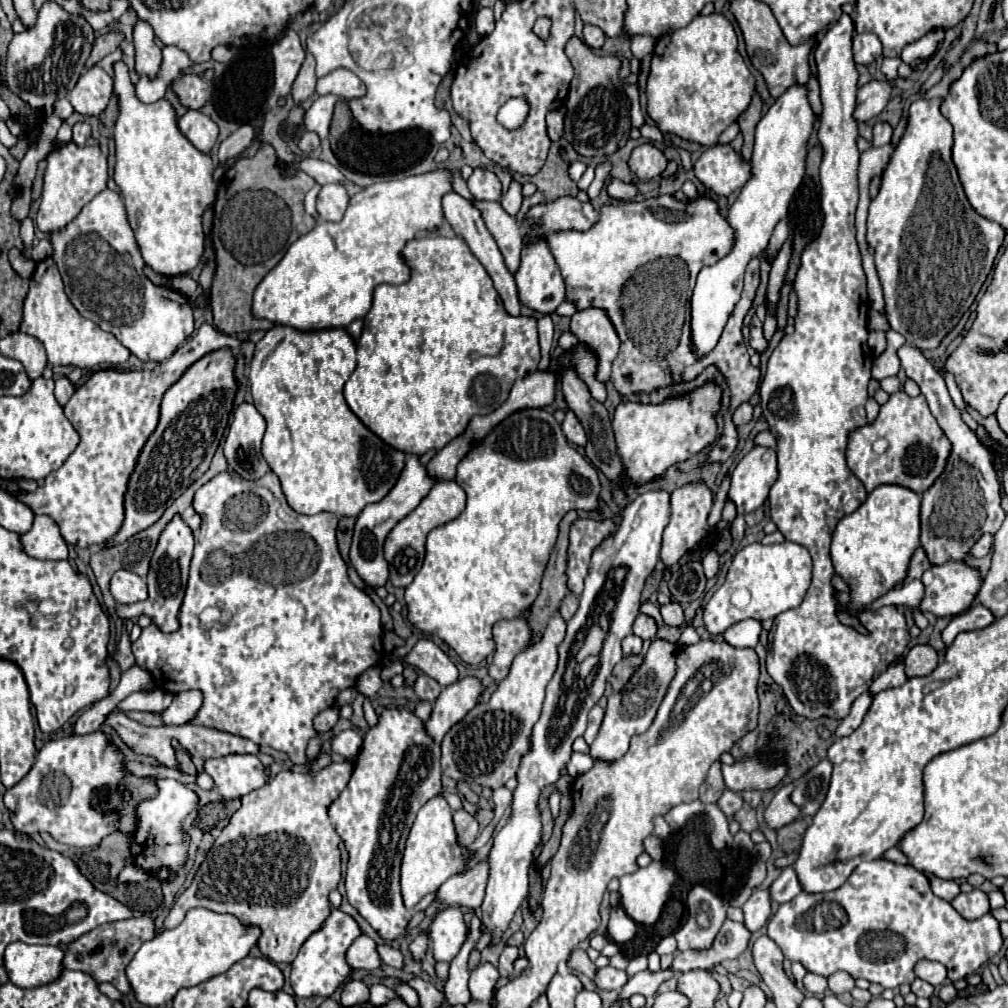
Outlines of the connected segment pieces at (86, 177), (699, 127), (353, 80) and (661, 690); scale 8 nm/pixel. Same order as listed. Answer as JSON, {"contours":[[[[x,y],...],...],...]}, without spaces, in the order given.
{"contours":[[[[73,142],[61,144],[47,156],[47,168],[43,178],[43,194],[41,208],[37,212],[37,228],[45,234],[53,234],[63,230],[81,208],[101,190],[107,188],[107,158],[101,154],[99,146],[77,146]]],[[[723,14],[697,16],[687,28],[657,40],[647,80],[647,114],[661,132],[715,146],[721,132],[747,110],[753,90],[755,80],[737,52],[731,22]]],[[[337,68],[317,80],[317,94],[335,94],[339,98],[359,98],[365,94],[365,84],[347,68]]],[[[655,638],[645,654],[643,664],[635,670],[635,674],[629,678],[625,688],[619,692],[613,692],[607,698],[603,726],[589,750],[589,754],[593,758],[601,758],[601,760],[621,758],[629,750],[629,740],[637,734],[643,734],[651,726],[655,712],[657,712],[661,700],[665,698],[671,680],[675,678],[675,662],[677,662],[677,644]]]]}

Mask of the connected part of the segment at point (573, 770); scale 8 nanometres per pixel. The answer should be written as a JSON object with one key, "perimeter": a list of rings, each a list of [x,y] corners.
{"perimeter":[[[573,752],[573,756],[571,756],[571,760],[569,760],[569,764],[567,764],[567,768],[565,768],[565,770],[567,770],[567,774],[569,774],[569,776],[577,778],[577,776],[585,774],[591,766],[593,766],[593,758],[591,758],[589,754]]]}

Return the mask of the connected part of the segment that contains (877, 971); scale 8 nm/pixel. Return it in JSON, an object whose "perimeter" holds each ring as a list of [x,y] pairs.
{"perimeter":[[[885,858],[861,862],[847,882],[837,890],[821,894],[801,892],[791,902],[781,904],[767,924],[767,936],[783,950],[785,958],[791,962],[801,962],[813,974],[829,978],[837,970],[845,970],[853,978],[865,978],[869,982],[881,984],[883,988],[911,984],[915,980],[915,964],[919,960],[937,960],[947,966],[949,978],[953,982],[961,980],[967,974],[987,966],[1003,944],[999,922],[991,914],[985,914],[977,920],[965,920],[949,902],[937,898],[931,892],[929,880],[923,872],[915,870],[913,866],[889,862]]]}

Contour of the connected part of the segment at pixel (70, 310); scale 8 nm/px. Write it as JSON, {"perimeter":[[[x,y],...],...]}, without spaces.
{"perimeter":[[[45,258],[43,262],[39,262],[35,274],[31,276],[31,286],[23,304],[21,330],[43,342],[47,358],[53,366],[71,364],[79,368],[91,368],[101,362],[121,364],[131,356],[131,352],[113,334],[103,332],[95,322],[83,318],[77,312],[77,308],[71,304],[63,290],[63,280],[53,258]]]}

